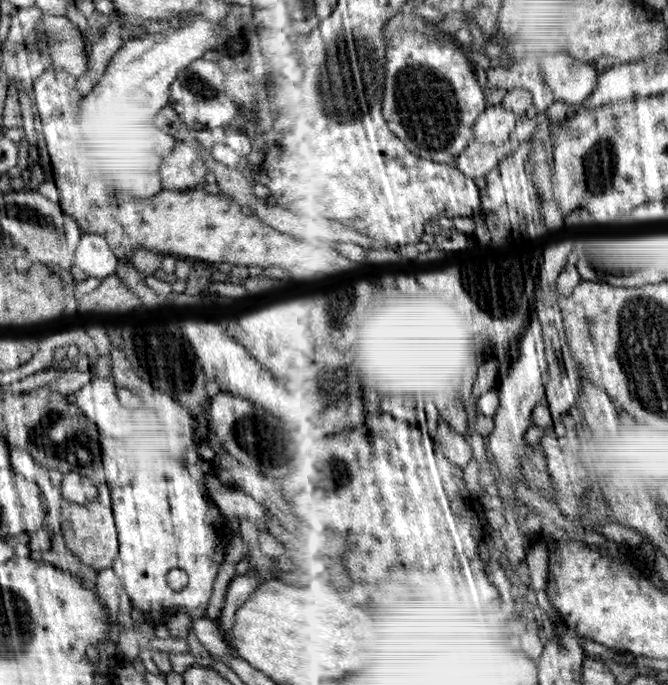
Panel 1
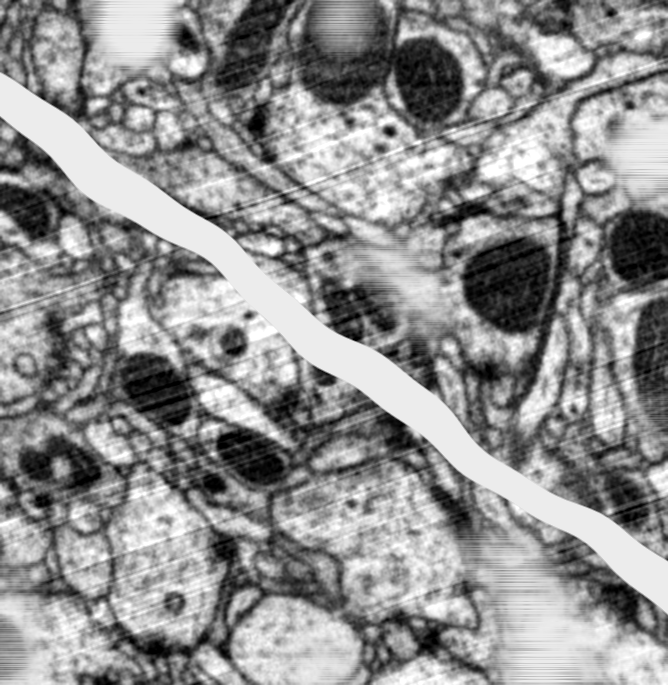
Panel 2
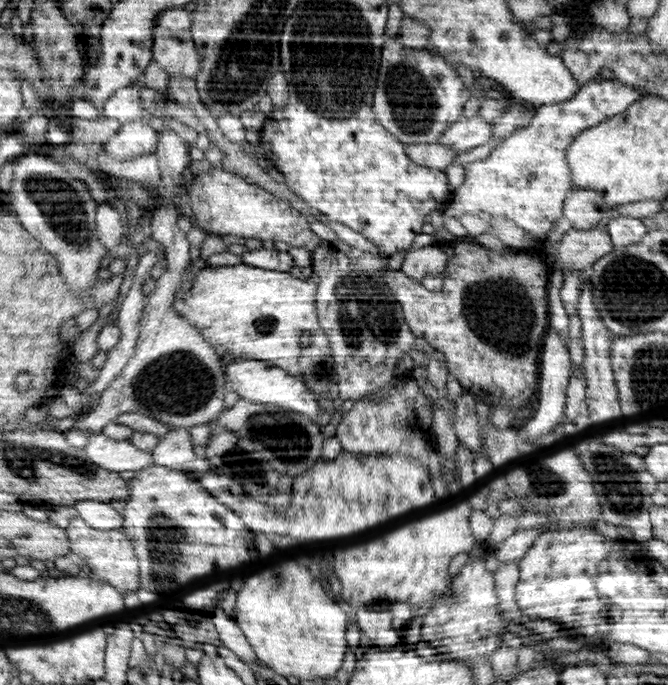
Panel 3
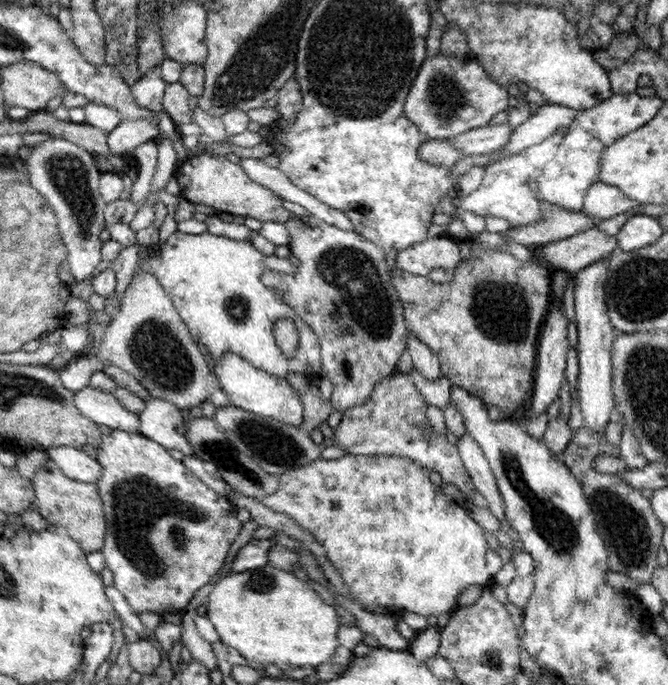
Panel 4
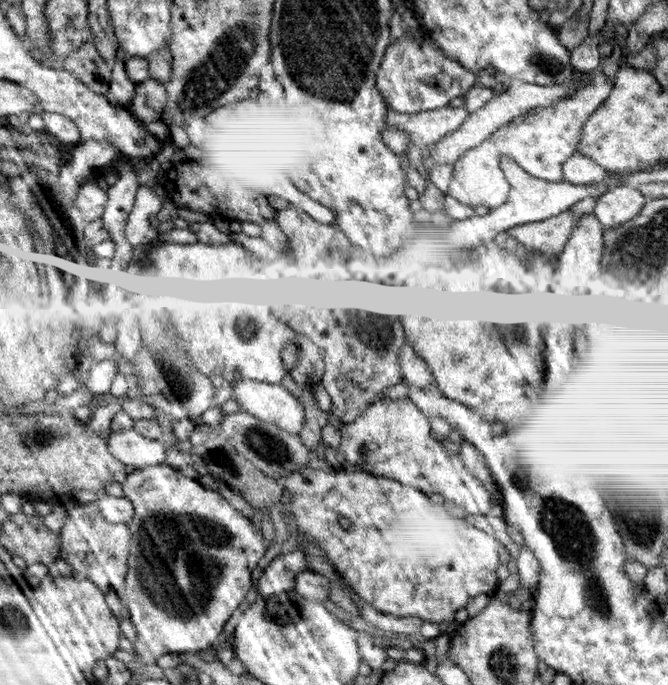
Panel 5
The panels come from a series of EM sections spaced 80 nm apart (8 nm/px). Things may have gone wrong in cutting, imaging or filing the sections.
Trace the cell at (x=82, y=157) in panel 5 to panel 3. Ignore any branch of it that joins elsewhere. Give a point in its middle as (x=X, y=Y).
(x=138, y=138)

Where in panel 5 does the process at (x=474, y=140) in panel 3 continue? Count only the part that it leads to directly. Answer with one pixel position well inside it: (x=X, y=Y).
(x=427, y=128)

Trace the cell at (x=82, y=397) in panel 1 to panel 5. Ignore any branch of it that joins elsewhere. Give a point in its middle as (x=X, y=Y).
(x=129, y=448)

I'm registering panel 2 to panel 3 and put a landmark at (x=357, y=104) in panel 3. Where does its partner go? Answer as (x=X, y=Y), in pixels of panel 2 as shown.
(x=370, y=88)

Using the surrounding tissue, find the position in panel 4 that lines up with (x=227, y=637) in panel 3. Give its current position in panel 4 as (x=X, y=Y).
(x=200, y=630)

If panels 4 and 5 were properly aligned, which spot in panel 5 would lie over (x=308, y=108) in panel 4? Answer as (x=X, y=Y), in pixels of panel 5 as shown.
(x=288, y=95)

